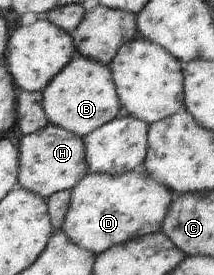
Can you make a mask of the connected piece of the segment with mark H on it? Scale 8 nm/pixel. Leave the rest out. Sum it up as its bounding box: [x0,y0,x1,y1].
[19,123,90,230]

